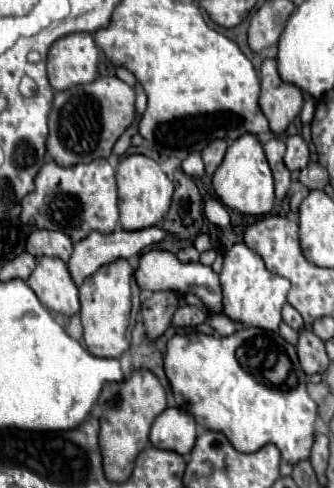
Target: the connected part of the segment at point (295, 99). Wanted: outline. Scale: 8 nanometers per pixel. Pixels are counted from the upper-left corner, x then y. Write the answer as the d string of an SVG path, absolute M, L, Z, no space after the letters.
M264 59L260 67L260 109L276 137L288 129L302 109L302 91L278 77L274 59Z

